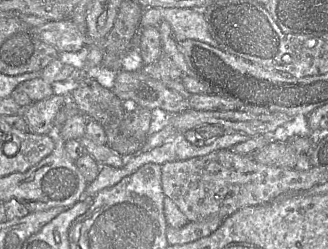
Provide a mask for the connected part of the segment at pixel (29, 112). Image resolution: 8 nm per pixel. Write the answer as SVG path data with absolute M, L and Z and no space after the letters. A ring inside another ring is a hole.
M53 95L48 99L32 102L28 107L22 108L21 114L28 124L28 131L48 135L56 116L65 105L66 97Z

